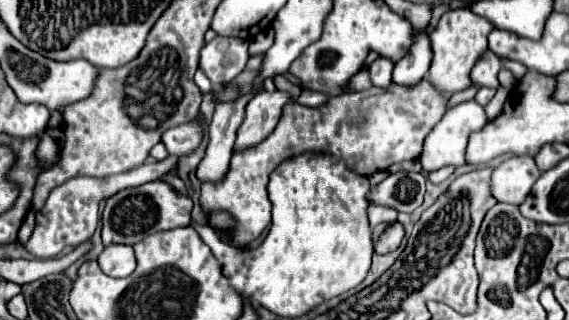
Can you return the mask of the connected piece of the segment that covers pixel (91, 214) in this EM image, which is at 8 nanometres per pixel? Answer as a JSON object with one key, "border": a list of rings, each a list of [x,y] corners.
{"border":[[[169,156],[167,160],[153,162],[153,164],[143,164],[139,168],[133,168],[129,172],[105,176],[105,178],[89,178],[89,176],[77,176],[67,180],[65,184],[57,186],[51,190],[45,206],[37,212],[35,216],[35,230],[31,238],[25,242],[25,250],[33,254],[35,258],[53,258],[65,248],[75,248],[81,242],[89,240],[99,224],[99,204],[107,200],[109,196],[117,194],[119,190],[141,186],[145,182],[161,178],[165,172],[169,172],[179,158]]]}

